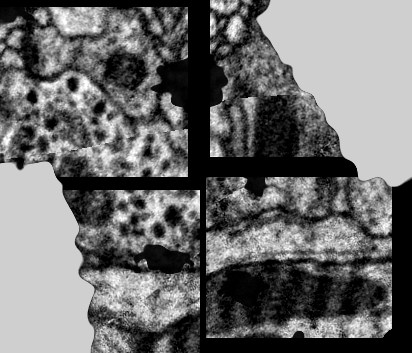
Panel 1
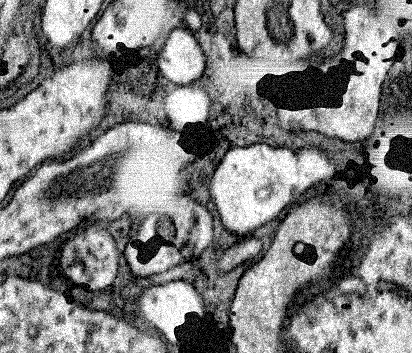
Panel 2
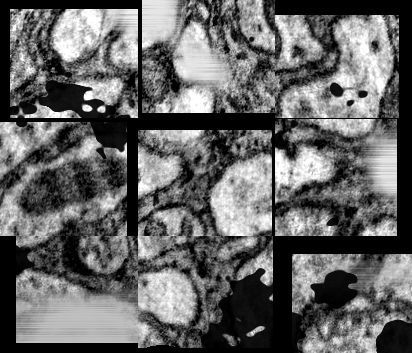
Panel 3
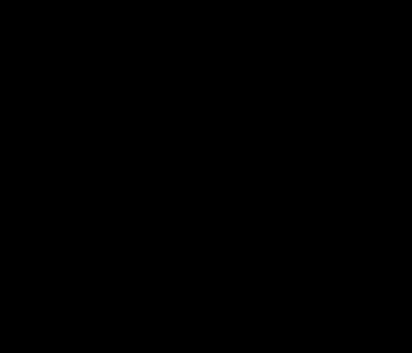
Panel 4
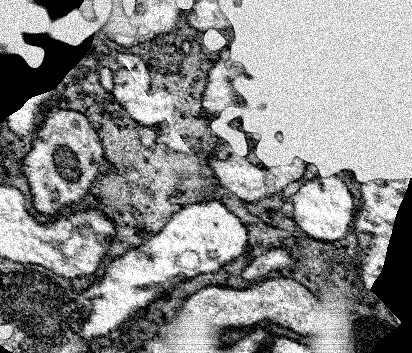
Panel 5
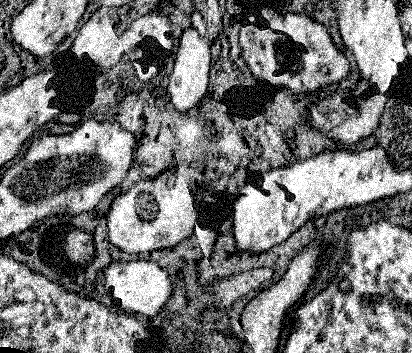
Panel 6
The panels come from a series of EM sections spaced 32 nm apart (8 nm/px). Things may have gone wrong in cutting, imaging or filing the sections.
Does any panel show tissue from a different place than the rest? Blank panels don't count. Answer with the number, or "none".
1

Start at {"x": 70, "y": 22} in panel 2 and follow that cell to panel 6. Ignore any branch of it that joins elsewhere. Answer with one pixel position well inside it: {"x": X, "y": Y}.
{"x": 40, "y": 26}

